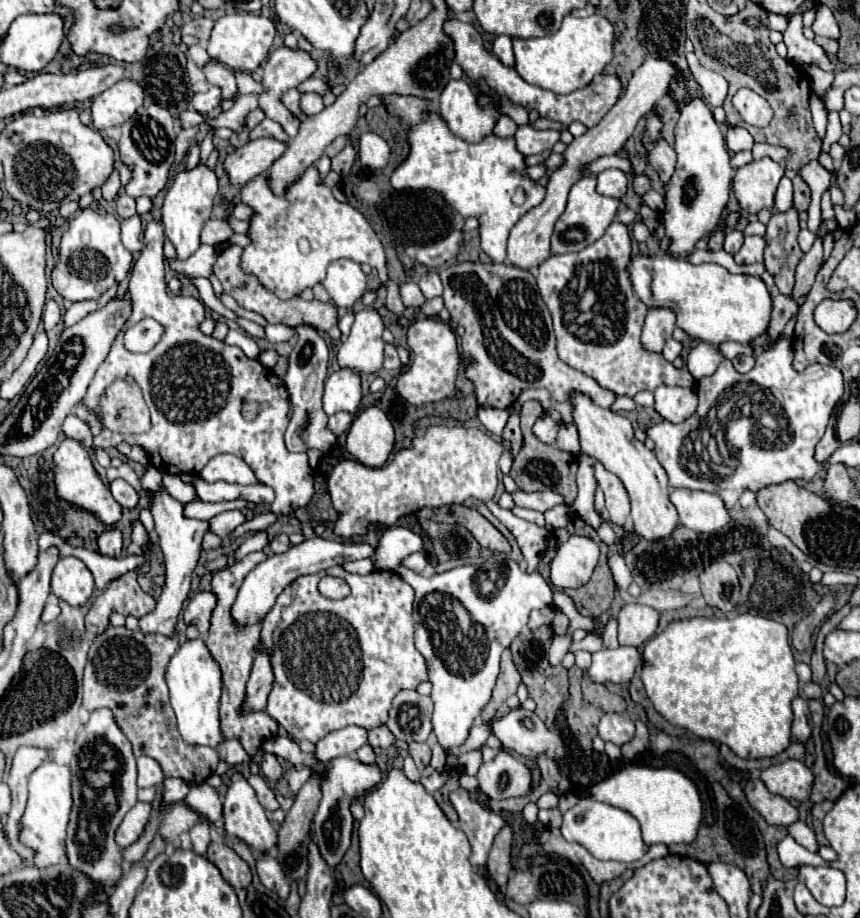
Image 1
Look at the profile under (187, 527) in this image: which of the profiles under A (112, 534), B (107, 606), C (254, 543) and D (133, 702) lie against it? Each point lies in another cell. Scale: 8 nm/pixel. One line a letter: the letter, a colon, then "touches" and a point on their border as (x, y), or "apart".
A: apart
B: touches (151, 610)
C: apart
D: touches (161, 634)

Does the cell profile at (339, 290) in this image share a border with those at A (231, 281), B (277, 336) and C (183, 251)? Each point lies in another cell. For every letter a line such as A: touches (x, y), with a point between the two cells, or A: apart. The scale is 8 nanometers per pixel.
A: touches (335, 305)
B: apart
C: apart

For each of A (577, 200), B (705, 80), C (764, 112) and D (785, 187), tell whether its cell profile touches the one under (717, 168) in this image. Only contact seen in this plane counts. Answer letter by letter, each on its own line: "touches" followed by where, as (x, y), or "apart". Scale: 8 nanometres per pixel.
A: apart
B: touches (706, 102)
C: apart
D: apart

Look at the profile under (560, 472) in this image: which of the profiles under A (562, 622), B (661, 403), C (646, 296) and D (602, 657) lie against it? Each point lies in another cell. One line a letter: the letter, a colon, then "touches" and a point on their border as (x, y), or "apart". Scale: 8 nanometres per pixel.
A: apart
B: apart
C: apart
D: apart

